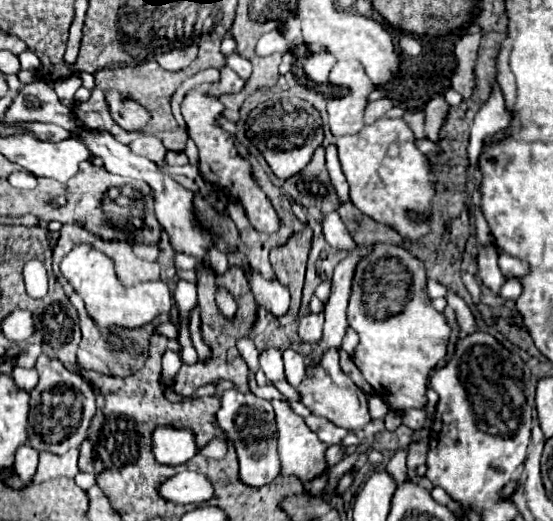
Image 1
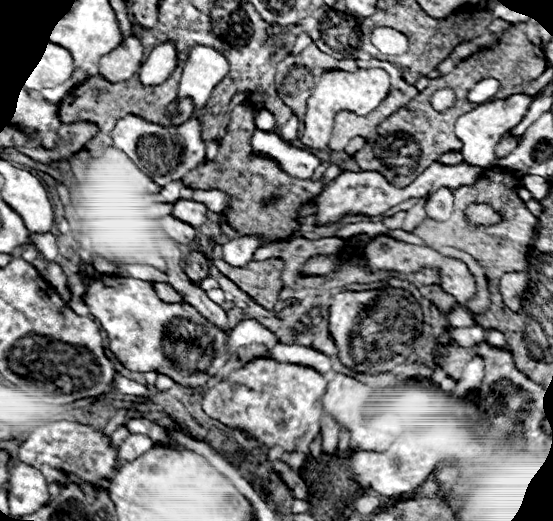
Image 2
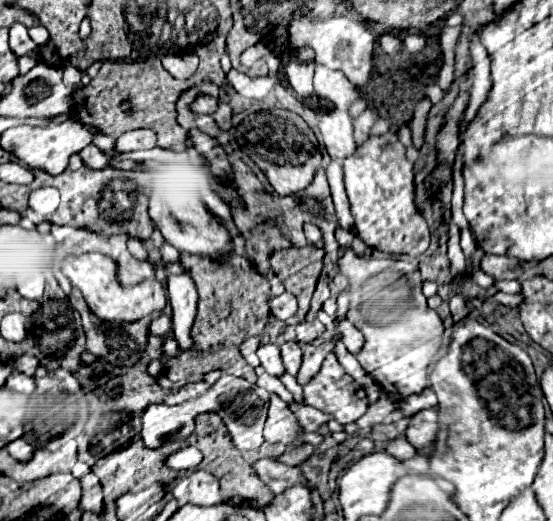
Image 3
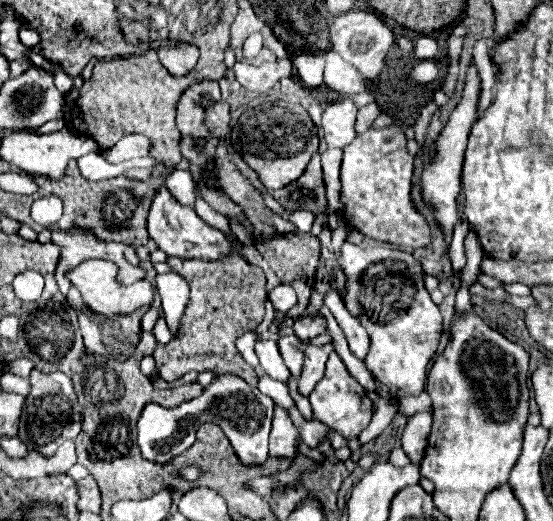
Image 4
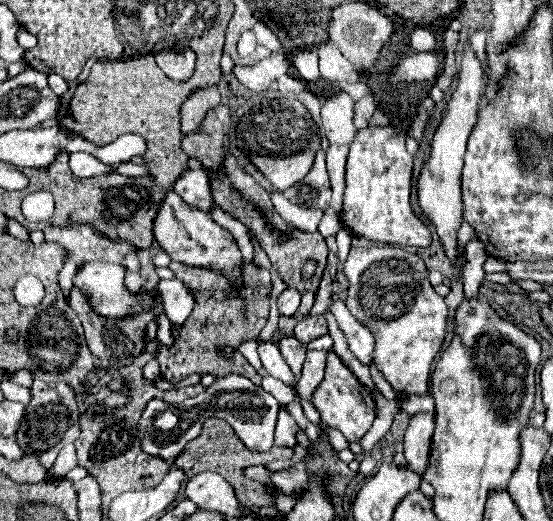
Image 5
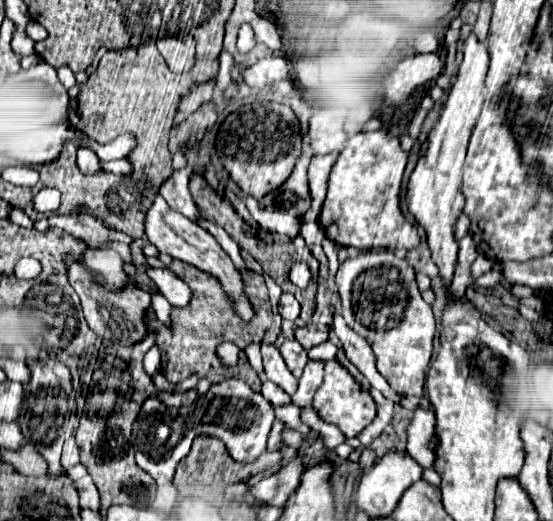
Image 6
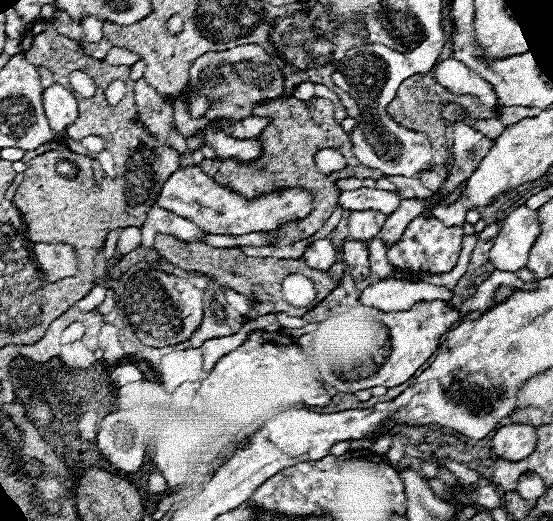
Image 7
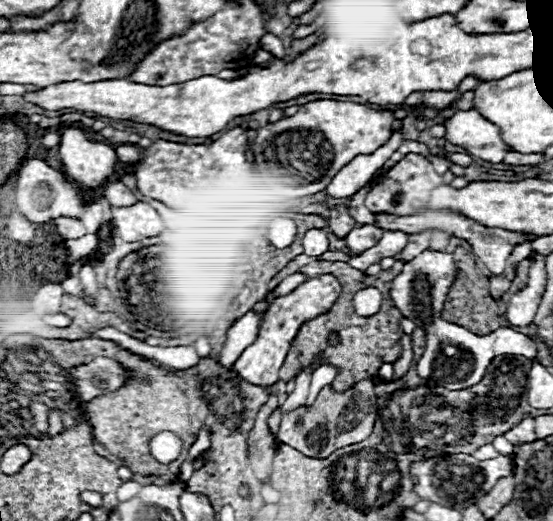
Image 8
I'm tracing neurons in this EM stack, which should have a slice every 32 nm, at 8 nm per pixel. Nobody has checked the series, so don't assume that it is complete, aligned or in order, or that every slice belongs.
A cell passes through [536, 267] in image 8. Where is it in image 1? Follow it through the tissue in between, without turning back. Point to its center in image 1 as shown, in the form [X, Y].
[210, 520]

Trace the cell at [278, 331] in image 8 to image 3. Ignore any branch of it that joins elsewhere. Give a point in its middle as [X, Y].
[183, 218]

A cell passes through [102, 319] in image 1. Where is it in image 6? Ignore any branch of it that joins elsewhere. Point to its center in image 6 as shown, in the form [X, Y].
[106, 264]

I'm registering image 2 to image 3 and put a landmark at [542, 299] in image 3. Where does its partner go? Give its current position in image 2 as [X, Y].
[87, 455]

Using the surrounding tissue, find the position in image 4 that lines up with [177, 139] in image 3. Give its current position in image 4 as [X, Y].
[174, 145]

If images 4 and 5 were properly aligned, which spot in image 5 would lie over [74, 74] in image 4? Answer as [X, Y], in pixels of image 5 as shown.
[71, 75]

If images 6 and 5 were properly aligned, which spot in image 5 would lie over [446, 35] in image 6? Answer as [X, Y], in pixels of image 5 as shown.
[441, 36]

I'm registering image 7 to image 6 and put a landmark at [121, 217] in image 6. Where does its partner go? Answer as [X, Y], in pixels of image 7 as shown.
[158, 152]

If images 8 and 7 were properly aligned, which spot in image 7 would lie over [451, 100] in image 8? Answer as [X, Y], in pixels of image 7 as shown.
[509, 285]

